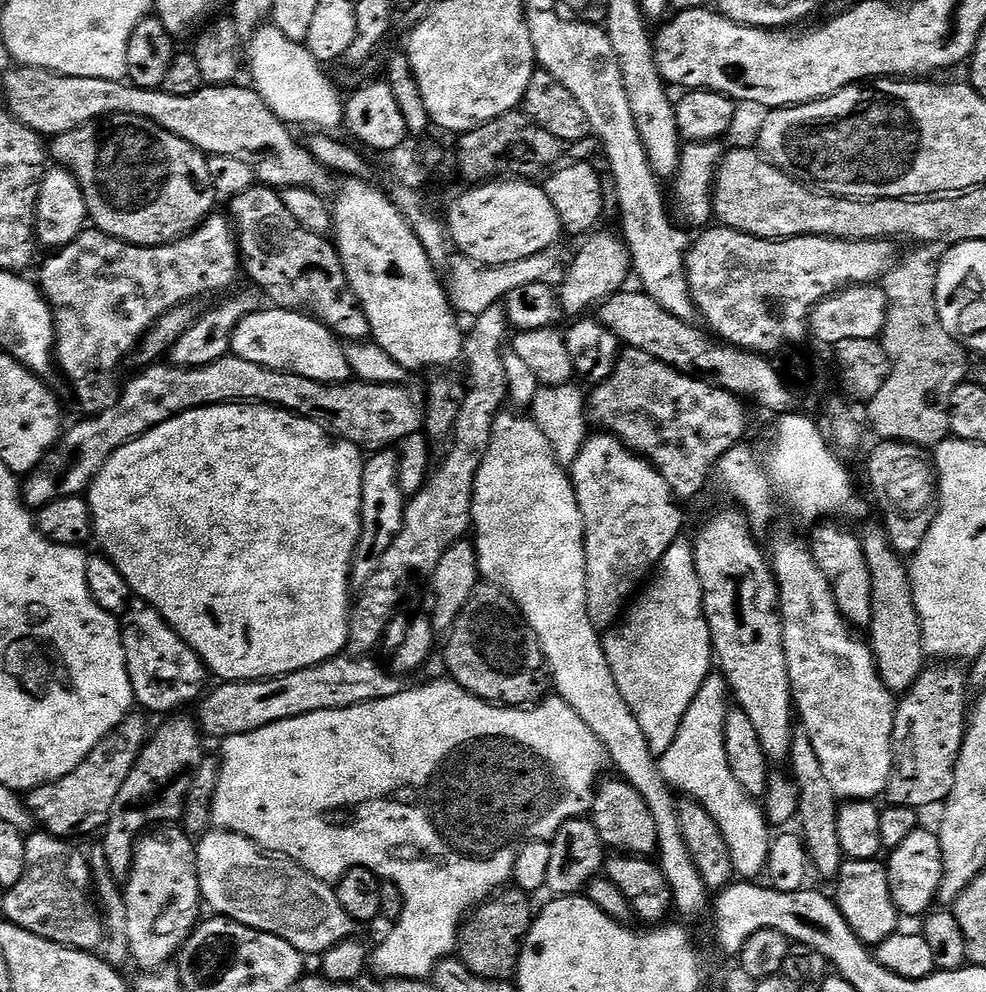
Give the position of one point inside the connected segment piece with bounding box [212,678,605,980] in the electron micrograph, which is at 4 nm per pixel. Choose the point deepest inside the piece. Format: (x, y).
(437, 790)

